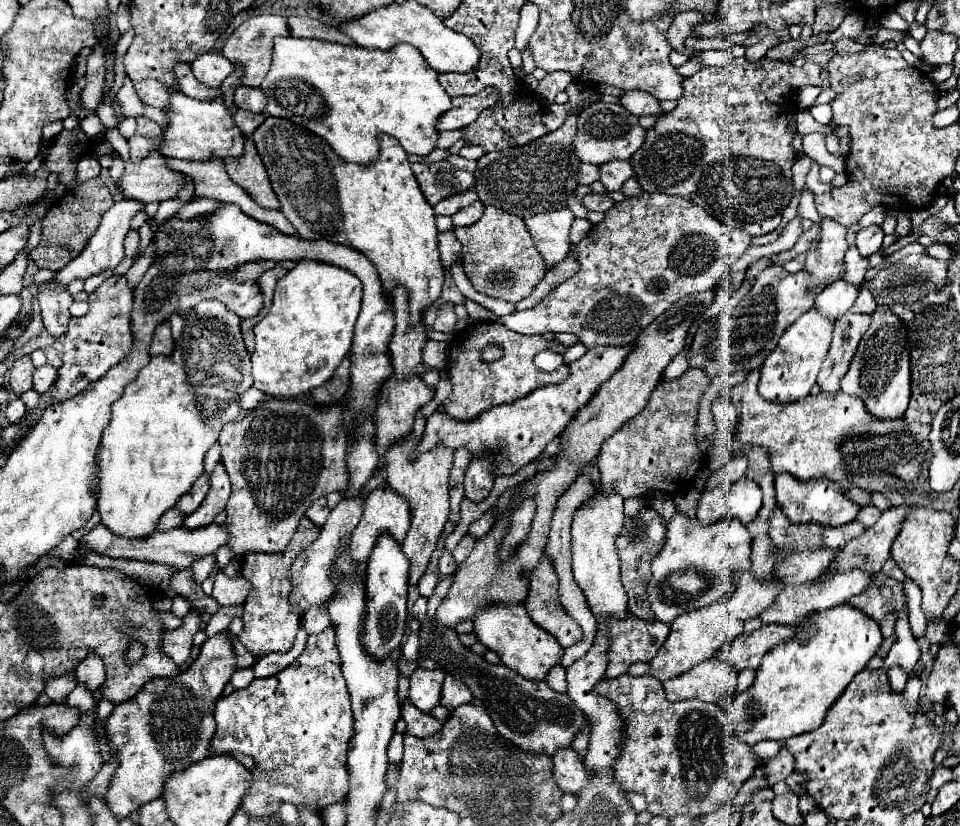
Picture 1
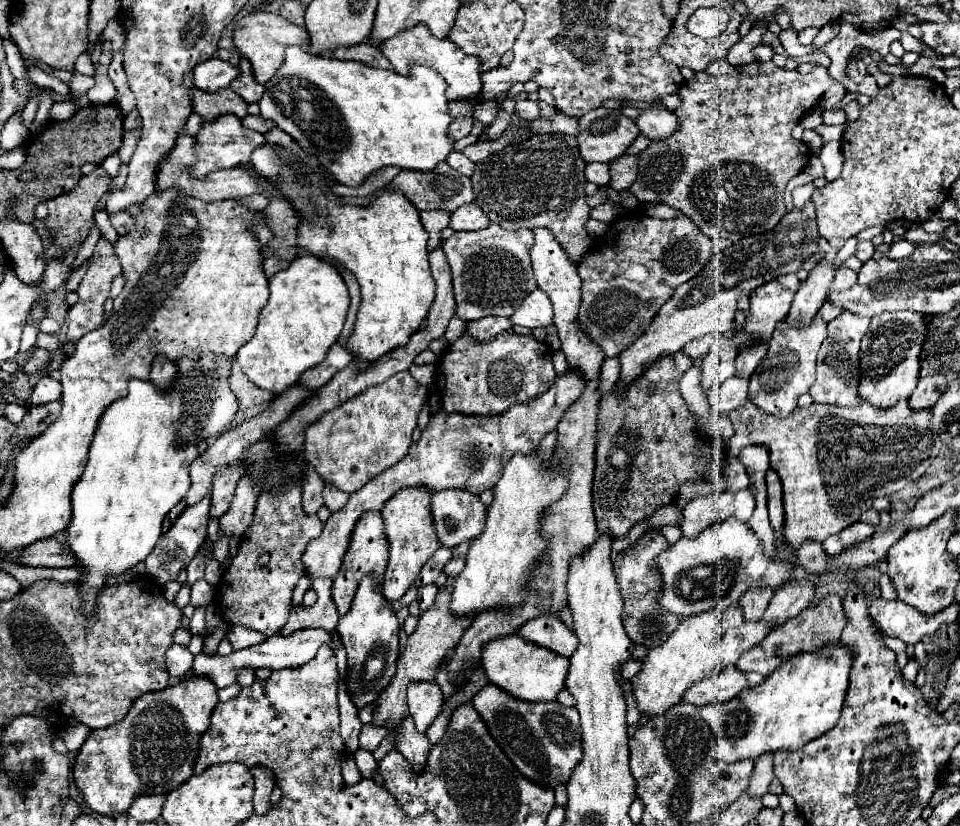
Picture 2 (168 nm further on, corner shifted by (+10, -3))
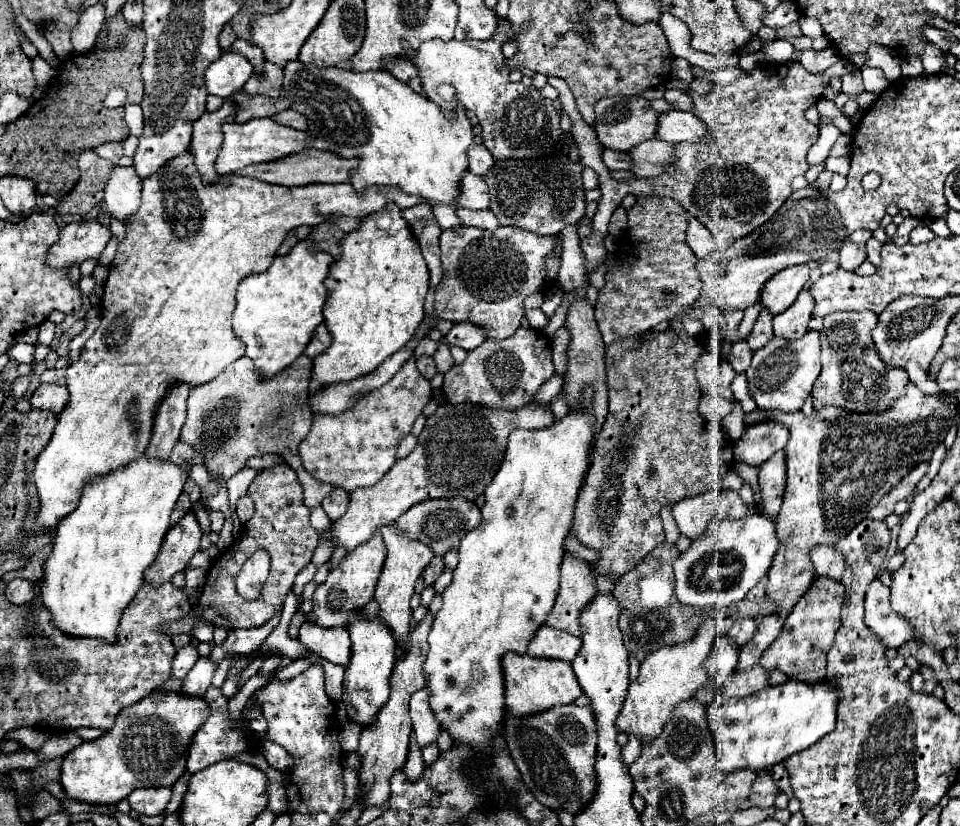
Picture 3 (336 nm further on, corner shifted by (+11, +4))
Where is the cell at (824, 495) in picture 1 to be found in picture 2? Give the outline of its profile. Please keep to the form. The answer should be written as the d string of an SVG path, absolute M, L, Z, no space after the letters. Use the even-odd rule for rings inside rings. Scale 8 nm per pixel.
M773 469L767 471L767 503L769 519L775 531L783 531L783 499L781 499L781 481Z

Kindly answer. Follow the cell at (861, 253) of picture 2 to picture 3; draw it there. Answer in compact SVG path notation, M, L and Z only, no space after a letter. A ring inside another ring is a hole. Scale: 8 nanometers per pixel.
M870 238L868 242L866 242L866 250L868 250L868 260L878 268L880 266L880 246L882 246L882 242L878 242L876 238Z

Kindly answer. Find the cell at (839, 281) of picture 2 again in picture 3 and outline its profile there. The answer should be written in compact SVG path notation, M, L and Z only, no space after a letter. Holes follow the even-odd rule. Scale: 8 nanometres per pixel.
M844 242L842 244L842 248L840 248L840 268L854 270L864 260L866 260L866 244L856 244L856 242Z

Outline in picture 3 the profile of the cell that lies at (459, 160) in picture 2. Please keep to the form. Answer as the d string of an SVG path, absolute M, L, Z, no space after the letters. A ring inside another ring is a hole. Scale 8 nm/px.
M472 144L468 150L468 158L470 158L470 172L478 176L484 176L494 166L494 158L484 144Z

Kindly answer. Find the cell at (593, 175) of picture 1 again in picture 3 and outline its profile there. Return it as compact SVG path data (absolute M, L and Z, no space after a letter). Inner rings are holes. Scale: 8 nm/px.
M604 150L604 164L608 170L630 170L632 168L632 158L628 152L616 152L616 150Z

